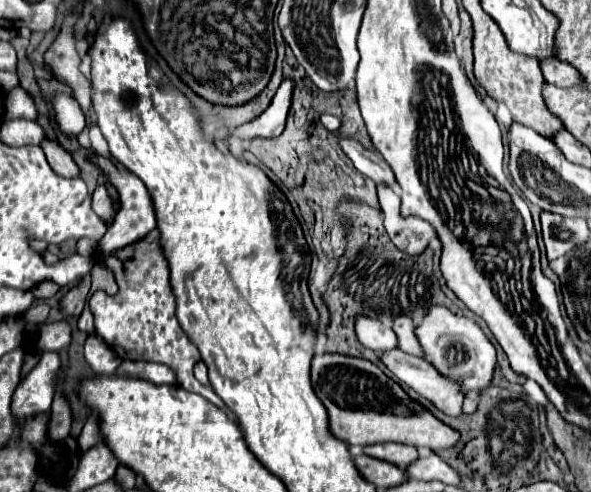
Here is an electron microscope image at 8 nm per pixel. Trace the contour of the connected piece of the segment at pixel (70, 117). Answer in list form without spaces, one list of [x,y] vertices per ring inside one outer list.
[[[66,93],[54,97],[54,109],[60,131],[68,135],[78,135],[82,131],[82,109],[78,101]]]

